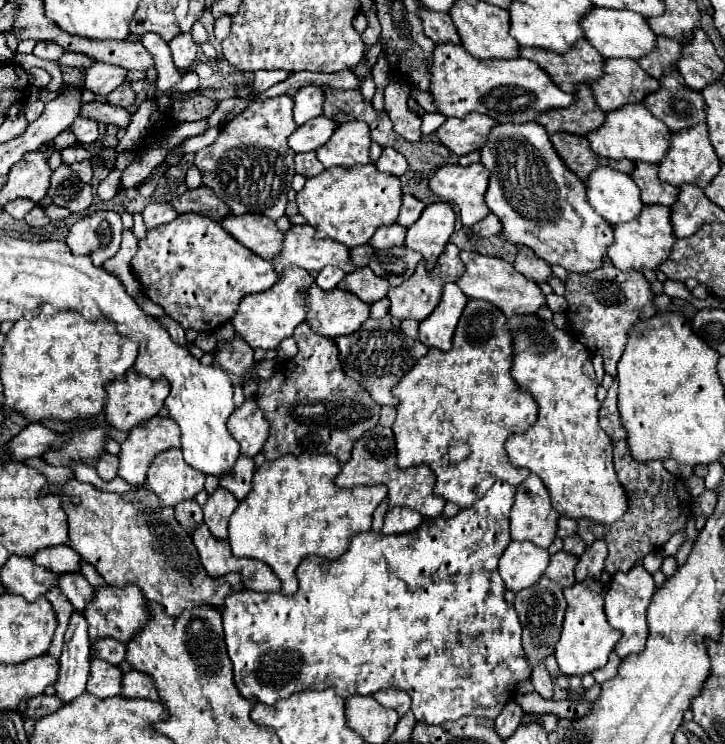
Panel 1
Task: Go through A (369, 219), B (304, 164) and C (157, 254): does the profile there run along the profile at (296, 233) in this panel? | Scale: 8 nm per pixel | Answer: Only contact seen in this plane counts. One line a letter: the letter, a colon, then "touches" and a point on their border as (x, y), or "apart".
A: touches (328, 238)
B: apart
C: touches (274, 267)

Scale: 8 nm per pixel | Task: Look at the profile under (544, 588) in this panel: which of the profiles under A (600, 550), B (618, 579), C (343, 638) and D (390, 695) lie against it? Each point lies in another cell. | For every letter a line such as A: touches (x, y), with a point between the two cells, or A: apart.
A: touches (575, 568)
B: apart
C: touches (521, 636)
D: apart

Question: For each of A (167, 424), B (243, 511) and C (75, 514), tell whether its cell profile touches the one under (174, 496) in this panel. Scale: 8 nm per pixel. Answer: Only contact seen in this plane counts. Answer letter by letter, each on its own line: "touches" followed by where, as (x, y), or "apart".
A: touches (154, 459)
B: apart
C: touches (158, 498)

